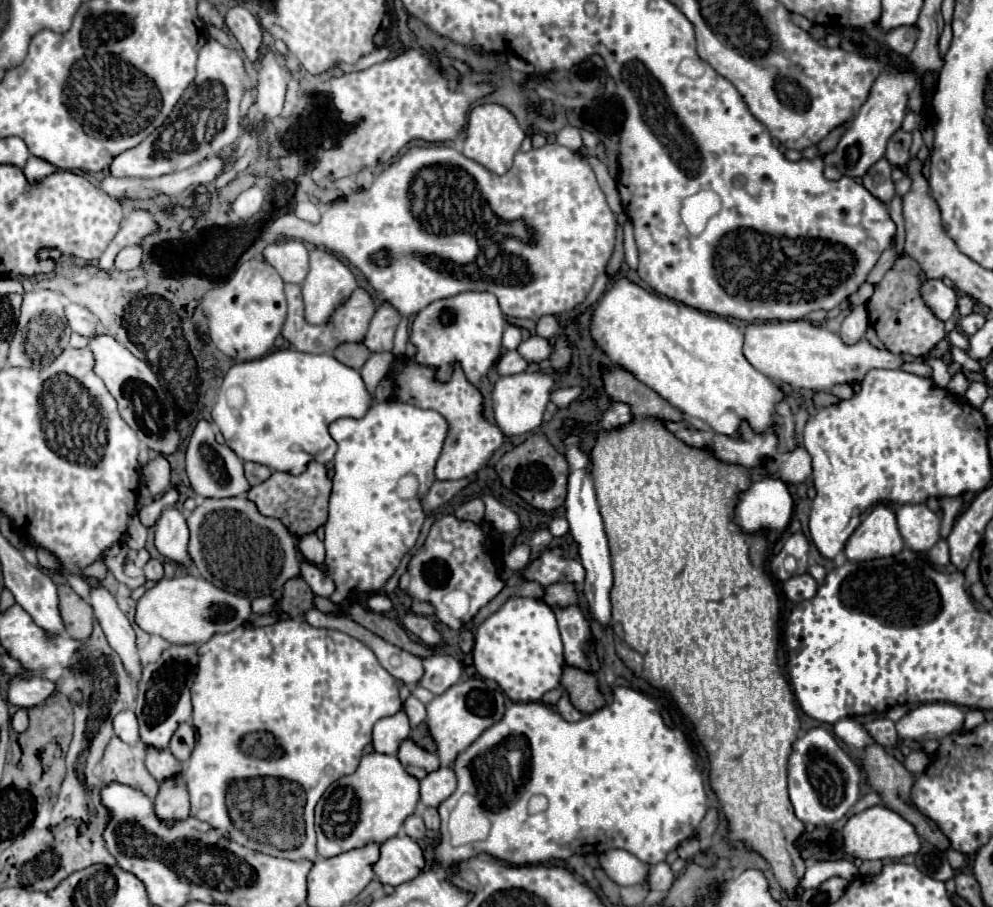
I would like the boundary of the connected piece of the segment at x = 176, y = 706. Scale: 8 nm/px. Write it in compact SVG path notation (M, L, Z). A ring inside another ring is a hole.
M171 645L161 653L161 657L155 663L149 663L143 669L135 713L139 719L141 741L145 745L165 749L175 729L181 723L191 721L191 687L197 675L197 661L199 657L193 645Z

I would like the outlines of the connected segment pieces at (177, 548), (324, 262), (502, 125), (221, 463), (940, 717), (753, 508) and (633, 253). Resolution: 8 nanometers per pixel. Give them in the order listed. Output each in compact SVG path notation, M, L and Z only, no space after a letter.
M163 509L157 525L155 525L155 547L157 551L177 563L191 563L187 557L187 541L189 529L185 521L185 513L179 509Z
M313 249L311 255L309 255L309 273L307 273L307 279L303 281L303 303L305 303L305 319L309 323L315 323L315 325L321 325L325 323L331 313L333 313L333 307L343 301L345 297L349 297L349 293L357 287L357 281L355 281L355 275L349 271L349 267L339 261L333 253L325 251L325 249Z
M477 105L471 109L471 115L469 115L463 155L477 161L479 165L485 165L485 169L489 169L491 173L501 175L511 169L513 157L517 155L523 137L525 137L523 129L507 109L499 105Z
M201 419L187 445L187 477L191 487L201 497L235 497L243 495L249 489L249 483L243 475L243 461L225 445L215 441L215 429L209 421Z
M927 703L909 711L897 721L897 733L901 739L943 739L963 727L965 713L951 703Z
M765 477L755 481L749 491L739 495L735 521L747 533L761 527L771 531L785 531L793 515L793 499L783 481Z
M629 221L623 227L623 235L625 235L625 261L631 269L637 269L639 255L637 255L637 245L635 245L635 239L633 239L633 227L631 227Z

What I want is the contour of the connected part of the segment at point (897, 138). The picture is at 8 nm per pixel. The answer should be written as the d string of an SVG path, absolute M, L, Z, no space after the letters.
M899 129L899 131L893 133L893 137L889 139L885 159L887 159L893 167L905 167L905 165L909 163L909 147L911 147L911 133Z

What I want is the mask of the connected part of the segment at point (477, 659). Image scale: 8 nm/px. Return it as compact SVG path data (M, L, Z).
M513 597L507 599L507 603L487 617L475 633L475 647L473 647L473 663L481 677L493 679L499 683L499 687L505 691L505 695L513 701L539 701L547 691L555 689L559 685L559 677L563 673L563 645L557 629L555 615L551 607L543 601L525 599L525 597Z

